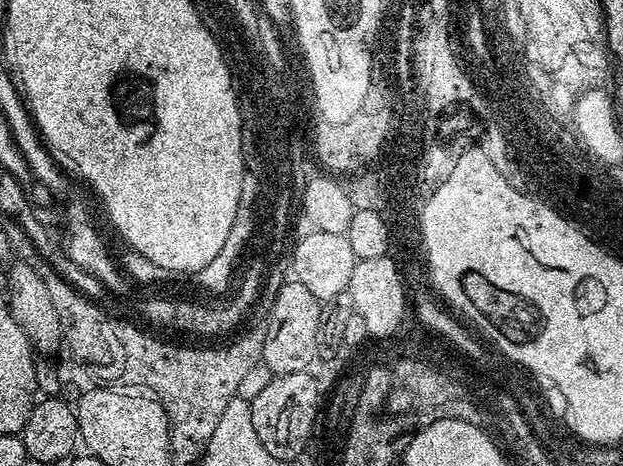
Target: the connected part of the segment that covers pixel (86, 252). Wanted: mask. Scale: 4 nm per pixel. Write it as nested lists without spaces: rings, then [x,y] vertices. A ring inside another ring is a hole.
[[[41,142],[38,146],[31,146],[33,154],[29,158],[27,152],[22,152],[27,165],[31,170],[32,177],[45,188],[47,188],[53,195],[56,196],[59,203],[63,204],[65,210],[65,226],[67,228],[67,250],[66,255],[80,266],[84,271],[90,273],[93,277],[98,279],[106,288],[106,291],[115,294],[125,294],[129,290],[128,277],[120,270],[112,258],[107,256],[101,247],[97,246],[97,236],[95,234],[95,218],[89,200],[90,195],[88,191],[80,185],[77,186],[64,172],[64,170],[53,160],[55,159],[50,151]]]

